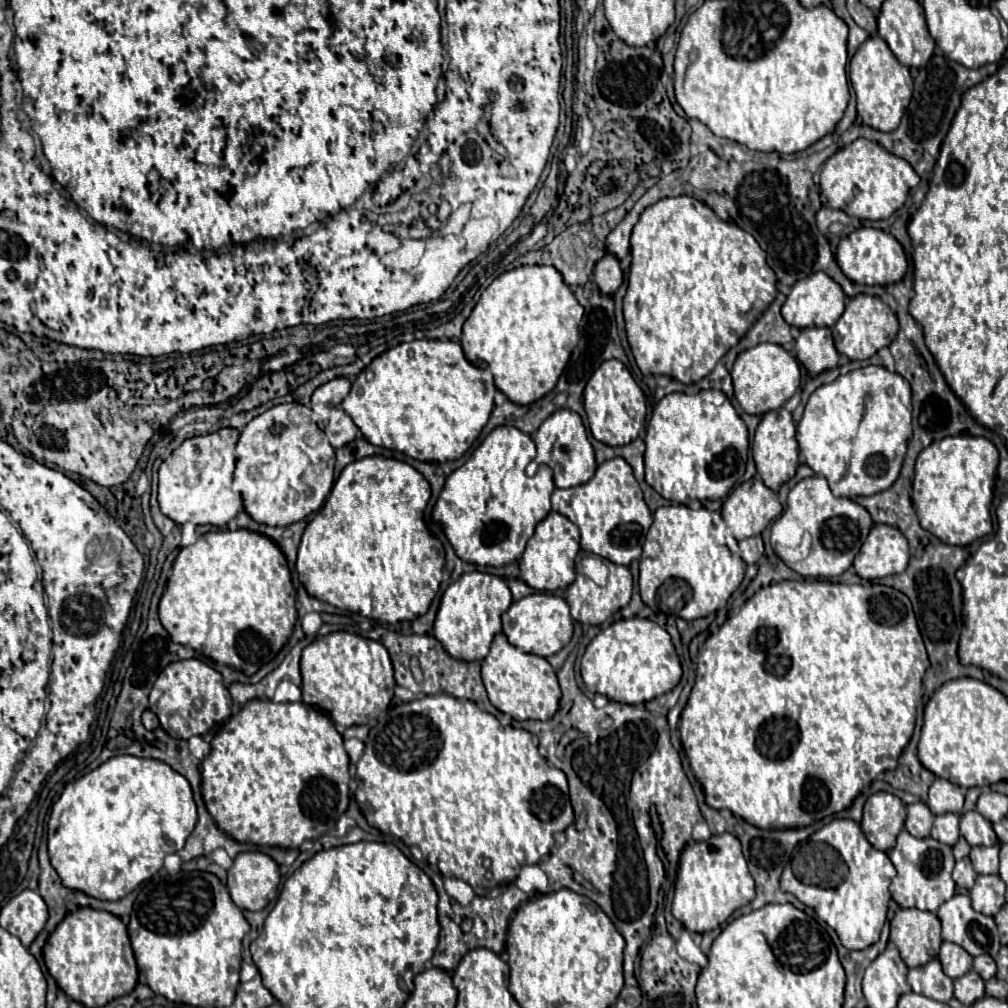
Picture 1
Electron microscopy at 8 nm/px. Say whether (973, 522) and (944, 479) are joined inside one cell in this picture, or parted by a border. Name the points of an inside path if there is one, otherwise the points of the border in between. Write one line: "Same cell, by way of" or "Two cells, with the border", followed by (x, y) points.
Same cell, by way of (954, 520)

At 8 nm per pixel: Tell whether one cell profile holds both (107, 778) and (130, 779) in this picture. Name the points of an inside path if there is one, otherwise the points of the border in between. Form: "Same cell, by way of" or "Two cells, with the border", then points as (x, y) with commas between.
Same cell, by way of (116, 769)

